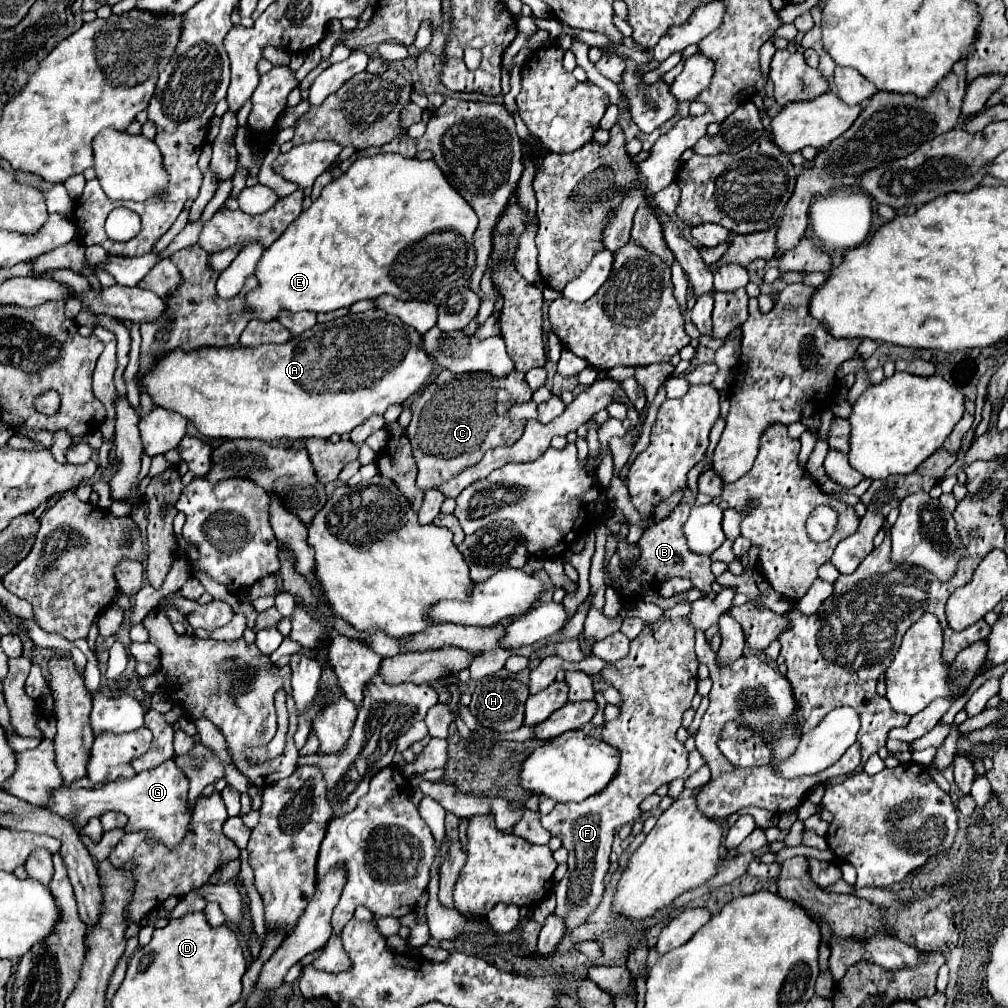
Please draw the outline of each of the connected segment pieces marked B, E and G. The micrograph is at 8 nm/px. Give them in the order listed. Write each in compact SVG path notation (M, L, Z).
M679 504L663 522L653 524L649 528L649 532L645 532L643 538L637 542L639 558L635 558L631 568L627 568L627 570L623 570L623 562L621 562L619 552L617 550L613 552L605 570L607 570L607 576L611 580L611 588L619 594L623 604L627 604L627 600L639 598L647 590L659 590L659 586L663 582L667 582L669 578L687 578L687 580L691 580L693 588L701 590L703 596L709 596L711 584L715 580L715 576L709 570L711 558L703 556L703 554L695 554L689 550L685 534L683 534L683 524L685 524L687 516L689 516L689 504Z
M377 154L377 156L365 156L365 158L359 158L355 160L349 170L345 174L341 174L337 180L333 180L331 184L327 184L319 198L309 206L309 210L301 212L301 216L289 224L289 228L263 252L259 264L257 264L257 280L259 280L259 290L247 294L247 306L253 310L253 314L259 312L259 318L261 320L269 320L269 318L277 318L277 312L287 308L291 312L299 312L299 310L311 310L311 312L331 312L331 310L337 310L337 308L343 308L343 306L351 306L359 300L365 300L365 298L377 298L381 294L391 294L399 300L409 300L409 298L419 298L423 300L423 296L417 294L417 286L411 290L415 292L415 296L411 296L411 292L405 288L403 284L403 262L405 260L411 260L409 258L409 246L415 244L415 242L423 242L429 234L433 232L453 232L457 236L457 242L459 242L459 262L453 262L453 270L447 270L445 272L445 284L455 280L455 278L463 278L463 276L469 276L471 270L475 268L475 248L473 248L473 232L477 230L477 216L473 208L468 204L468 202L461 196L457 194L457 190L451 188L451 184L447 182L447 178L443 176L441 168L433 162L433 160L417 160L417 158L403 158L401 154Z
M169 758L151 770L135 774L133 778L117 778L101 786L83 778L73 788L61 786L61 790L53 794L53 806L49 808L55 810L57 814L63 814L63 818L67 818L73 826L79 828L85 826L89 818L105 814L109 810L123 812L129 818L129 822L125 824L125 832L145 832L149 844L161 842L163 846L173 848L185 838L191 822L191 806L187 802L187 790L189 790L187 776L175 764L175 758Z

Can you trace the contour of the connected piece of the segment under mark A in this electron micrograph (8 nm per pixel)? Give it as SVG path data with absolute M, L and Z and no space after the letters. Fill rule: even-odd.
M367 310L361 314L347 314L331 322L319 322L285 344L263 344L257 348L201 348L189 354L173 350L143 378L143 386L159 406L155 406L149 416L139 420L141 440L149 456L165 454L167 450L179 446L187 434L189 420L207 438L259 438L273 442L281 438L305 440L349 434L371 416L383 416L389 406L405 404L423 388L431 372L433 358L425 352L421 334L413 326L401 322L397 316L385 314L383 310ZM179 404L183 408L191 408L191 412L177 410Z

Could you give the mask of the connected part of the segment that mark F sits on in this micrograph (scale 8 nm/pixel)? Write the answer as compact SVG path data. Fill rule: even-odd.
M689 602L677 604L671 610L665 610L665 620L657 624L647 624L643 632L631 640L631 650L629 656L623 658L621 662L611 664L611 668L605 668L601 674L621 692L621 714L613 722L605 722L603 726L603 740L615 748L621 750L621 764L617 778L607 786L601 794L589 796L587 800L575 804L557 804L547 816L541 816L543 828L547 828L553 836L561 838L563 846L569 850L569 870L563 876L561 882L555 886L555 896L557 896L557 908L555 914L557 918L565 920L565 934L571 934L575 928L587 922L587 918L595 912L599 906L605 884L603 878L609 868L609 854L611 854L611 844L615 832L625 826L627 822L633 822L641 816L641 800L645 800L649 794L655 794L657 788L663 784L673 782L675 778L681 778L687 770L687 748L677 740L677 730L681 726L681 716L683 712L691 706L691 700L697 692L697 656L695 656L695 630L687 624L687 614L689 614Z

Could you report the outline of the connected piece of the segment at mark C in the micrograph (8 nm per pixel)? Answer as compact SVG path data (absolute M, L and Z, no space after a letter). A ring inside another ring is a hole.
M443 370L419 398L411 404L411 422L407 438L417 464L417 488L427 492L455 478L461 470L481 462L487 450L513 446L521 438L525 422L511 424L505 412L515 402L531 400L533 390L525 382L525 374L513 370L509 378L489 378L489 374L453 374Z

